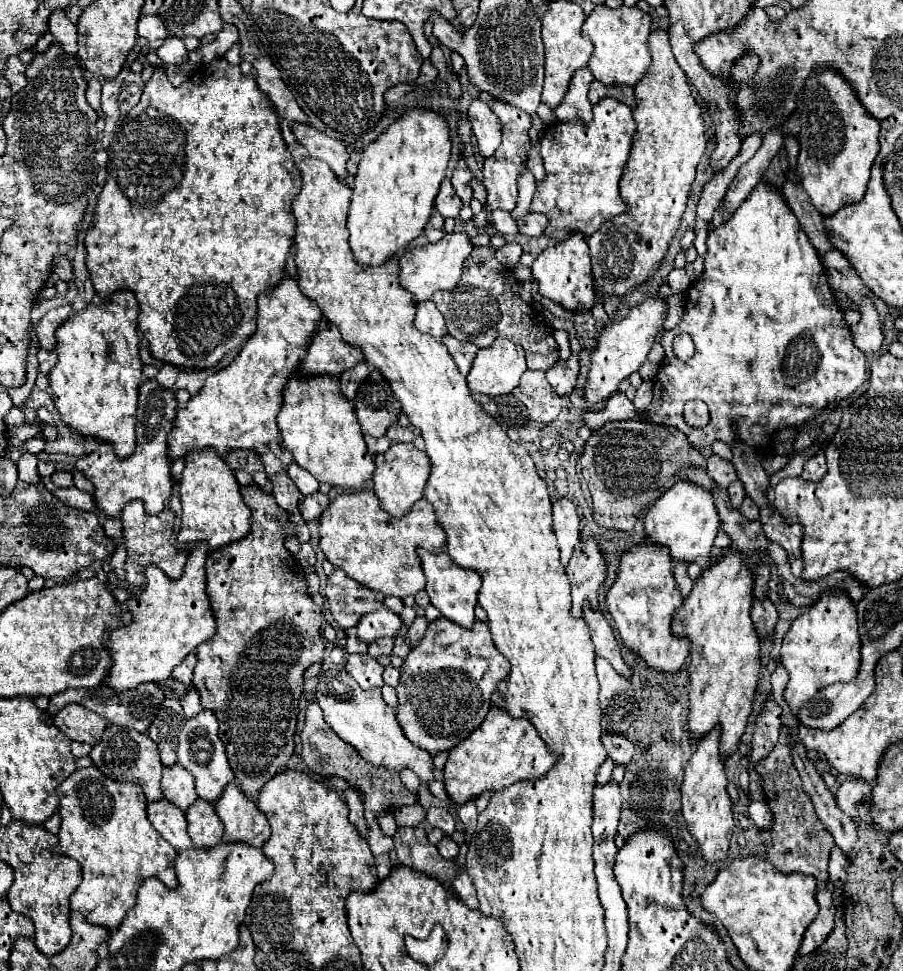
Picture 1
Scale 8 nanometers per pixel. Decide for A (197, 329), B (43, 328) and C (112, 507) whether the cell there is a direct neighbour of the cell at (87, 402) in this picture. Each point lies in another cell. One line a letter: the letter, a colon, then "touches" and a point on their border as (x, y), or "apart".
A: touches (138, 306)
B: touches (57, 330)
C: touches (135, 428)

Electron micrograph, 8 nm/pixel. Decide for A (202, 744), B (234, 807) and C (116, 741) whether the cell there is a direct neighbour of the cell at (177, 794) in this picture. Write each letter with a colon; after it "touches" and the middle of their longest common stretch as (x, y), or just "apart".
A: touches (191, 777)
B: apart
C: touches (159, 783)

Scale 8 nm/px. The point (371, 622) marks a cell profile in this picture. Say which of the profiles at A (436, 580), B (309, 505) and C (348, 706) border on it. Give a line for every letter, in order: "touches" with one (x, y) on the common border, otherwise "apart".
A: apart
B: apart
C: apart

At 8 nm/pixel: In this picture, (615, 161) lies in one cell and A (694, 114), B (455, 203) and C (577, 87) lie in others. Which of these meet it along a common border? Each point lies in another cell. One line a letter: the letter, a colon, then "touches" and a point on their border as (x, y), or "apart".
A: touches (624, 167)
B: apart
C: touches (579, 119)

